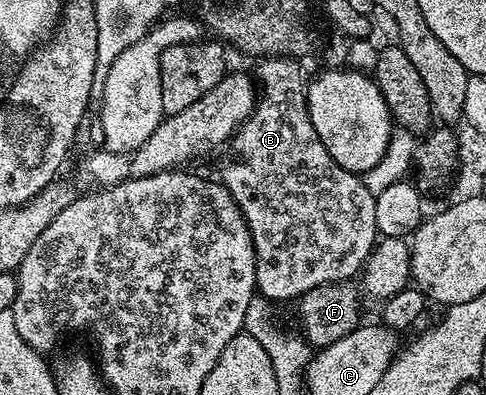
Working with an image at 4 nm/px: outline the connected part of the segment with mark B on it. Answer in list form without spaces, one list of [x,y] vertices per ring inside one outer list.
[[[266,57],[255,62],[255,80],[258,82],[258,96],[256,106],[252,109],[252,114],[244,121],[244,124],[232,134],[230,146],[236,152],[236,161],[232,161],[224,170],[218,174],[219,180],[225,189],[234,199],[234,203],[242,211],[242,215],[248,224],[248,230],[252,236],[252,247],[256,252],[256,288],[261,298],[269,302],[288,301],[299,299],[306,291],[310,291],[319,285],[333,285],[339,281],[352,281],[353,278],[363,270],[372,250],[375,249],[378,240],[376,232],[376,220],[374,219],[374,207],[376,206],[376,194],[371,193],[357,174],[348,173],[322,147],[322,139],[318,139],[318,131],[314,131],[314,123],[310,123],[308,114],[308,81],[304,73],[300,70],[299,60],[292,57]]]

